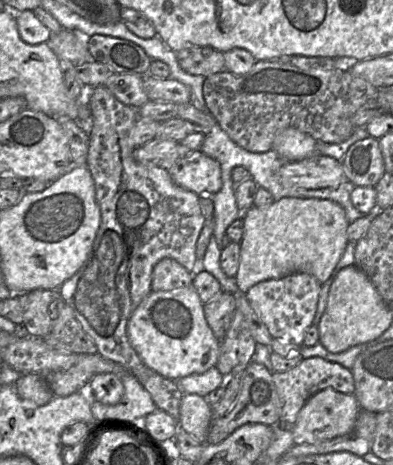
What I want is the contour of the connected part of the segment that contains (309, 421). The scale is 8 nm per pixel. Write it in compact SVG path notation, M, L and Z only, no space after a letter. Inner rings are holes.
M326 388L313 395L301 409L292 431L294 444L315 444L345 435L354 428L361 408L355 394L344 394Z

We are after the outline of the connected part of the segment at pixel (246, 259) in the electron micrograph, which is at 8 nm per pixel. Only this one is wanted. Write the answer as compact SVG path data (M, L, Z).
M282 198L269 207L251 207L243 213L244 232L240 242L240 262L236 283L240 294L246 294L259 282L281 279L293 273L307 273L325 283L332 275L349 242L349 222L344 209L336 202L318 198Z

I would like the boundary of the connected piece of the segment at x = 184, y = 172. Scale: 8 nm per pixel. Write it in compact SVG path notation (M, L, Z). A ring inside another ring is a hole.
M200 150L183 155L168 173L176 185L198 196L213 196L222 187L219 162Z

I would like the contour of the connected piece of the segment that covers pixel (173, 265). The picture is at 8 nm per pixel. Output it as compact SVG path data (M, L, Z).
M171 258L161 259L153 268L151 291L171 291L192 283L192 273Z

